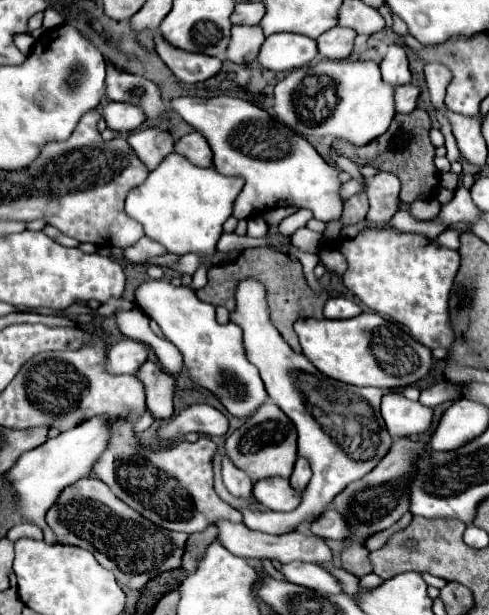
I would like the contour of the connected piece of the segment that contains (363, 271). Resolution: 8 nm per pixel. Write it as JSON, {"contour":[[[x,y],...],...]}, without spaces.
{"contour":[[[377,173],[369,179],[367,189],[371,205],[367,219],[373,227],[361,231],[355,239],[343,239],[337,243],[337,249],[343,251],[349,261],[349,269],[343,275],[345,287],[369,309],[406,330],[408,328],[409,334],[425,347],[451,347],[453,331],[449,327],[447,301],[459,269],[459,253],[443,249],[423,235],[389,233],[387,221],[397,211],[399,201],[399,179],[395,175]]]}

